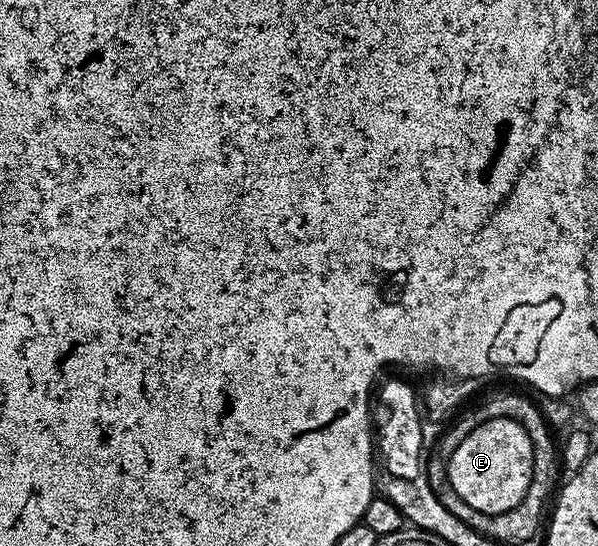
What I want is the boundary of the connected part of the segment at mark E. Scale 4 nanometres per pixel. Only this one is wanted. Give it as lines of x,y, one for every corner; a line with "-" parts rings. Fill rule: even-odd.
492,418
461,439
449,458
449,483
471,508
484,514
507,512
523,500
533,475
531,436
513,418

